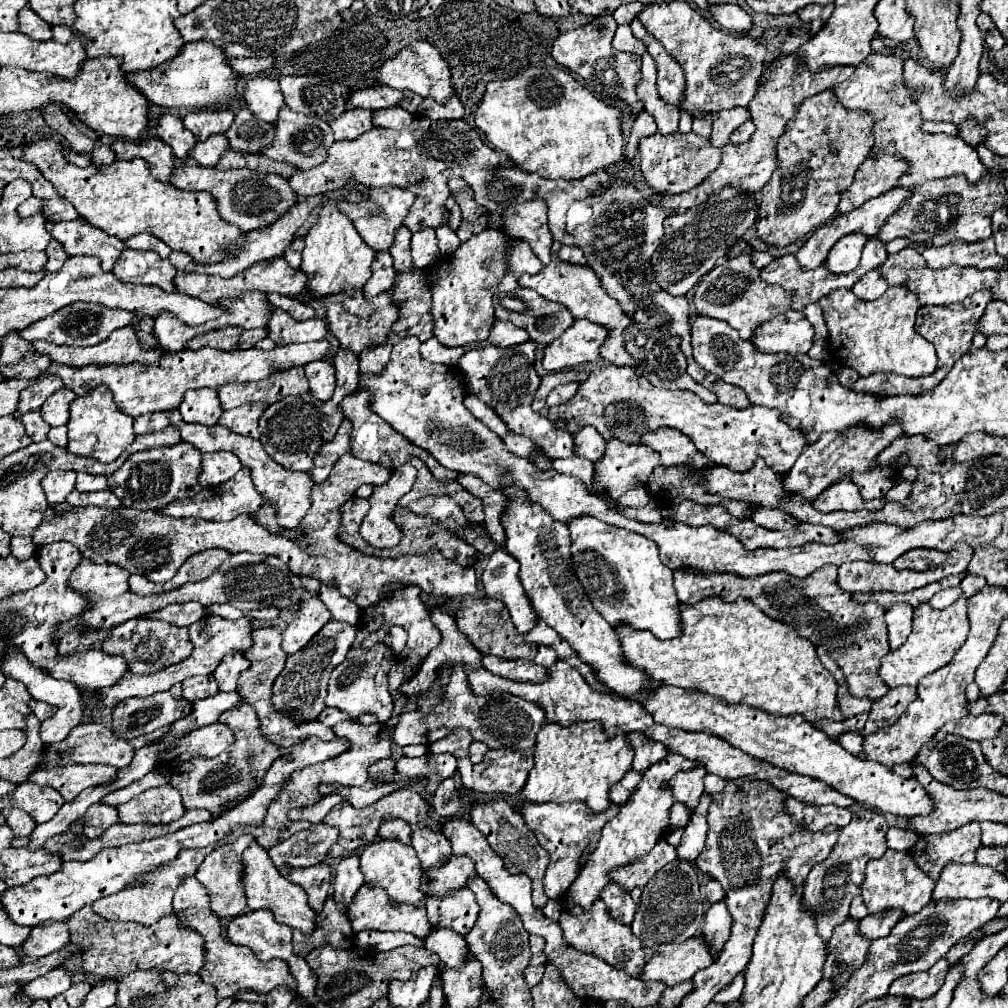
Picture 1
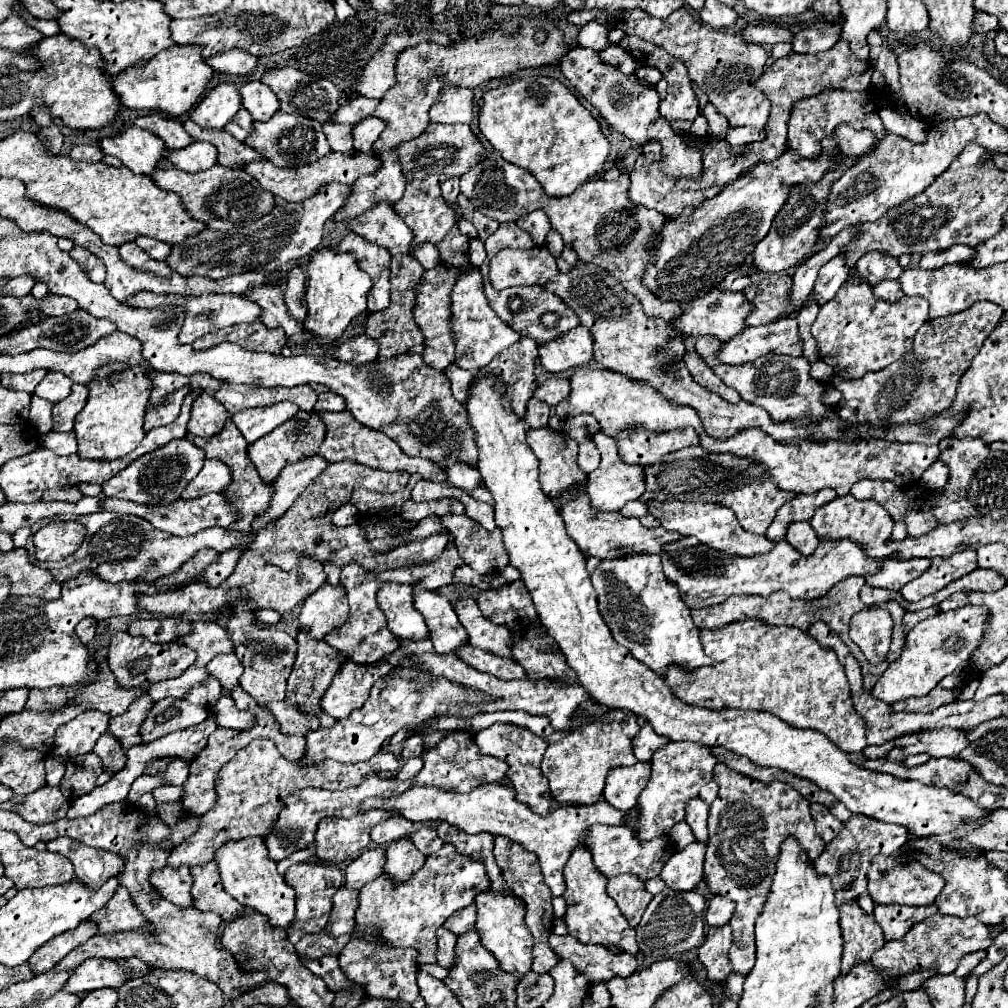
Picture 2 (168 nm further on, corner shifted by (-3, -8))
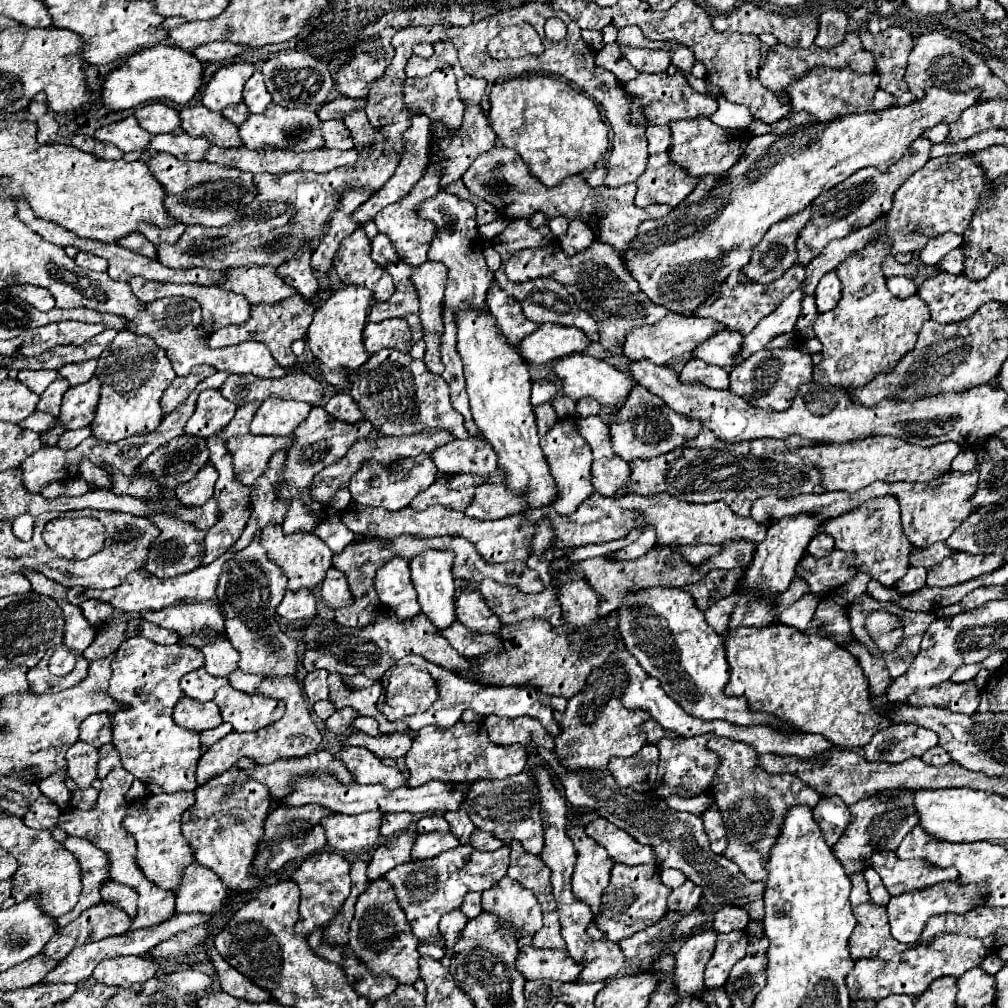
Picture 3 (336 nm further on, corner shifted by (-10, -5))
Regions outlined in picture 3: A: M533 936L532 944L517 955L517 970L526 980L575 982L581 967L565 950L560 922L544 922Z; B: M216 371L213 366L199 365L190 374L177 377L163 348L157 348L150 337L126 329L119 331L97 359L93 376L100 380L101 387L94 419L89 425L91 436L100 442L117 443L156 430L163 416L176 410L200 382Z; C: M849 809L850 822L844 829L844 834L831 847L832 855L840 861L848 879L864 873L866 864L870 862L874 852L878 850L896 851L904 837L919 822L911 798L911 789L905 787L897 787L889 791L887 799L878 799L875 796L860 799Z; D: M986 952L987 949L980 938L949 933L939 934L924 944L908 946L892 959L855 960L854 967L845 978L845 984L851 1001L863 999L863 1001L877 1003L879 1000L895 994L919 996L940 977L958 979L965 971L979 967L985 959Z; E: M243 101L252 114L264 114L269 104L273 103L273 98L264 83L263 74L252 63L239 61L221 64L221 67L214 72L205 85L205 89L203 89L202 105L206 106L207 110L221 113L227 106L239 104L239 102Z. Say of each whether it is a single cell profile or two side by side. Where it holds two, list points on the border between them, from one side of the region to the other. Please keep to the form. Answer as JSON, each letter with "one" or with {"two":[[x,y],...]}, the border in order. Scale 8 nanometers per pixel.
{"A":{"two":[[531,945],[537,948],[564,949]]},"B":{"two":[[177,377],[165,388],[159,399],[163,415]]},"C":"one","D":"one","E":{"two":[[256,68],[243,84],[243,100]]}}

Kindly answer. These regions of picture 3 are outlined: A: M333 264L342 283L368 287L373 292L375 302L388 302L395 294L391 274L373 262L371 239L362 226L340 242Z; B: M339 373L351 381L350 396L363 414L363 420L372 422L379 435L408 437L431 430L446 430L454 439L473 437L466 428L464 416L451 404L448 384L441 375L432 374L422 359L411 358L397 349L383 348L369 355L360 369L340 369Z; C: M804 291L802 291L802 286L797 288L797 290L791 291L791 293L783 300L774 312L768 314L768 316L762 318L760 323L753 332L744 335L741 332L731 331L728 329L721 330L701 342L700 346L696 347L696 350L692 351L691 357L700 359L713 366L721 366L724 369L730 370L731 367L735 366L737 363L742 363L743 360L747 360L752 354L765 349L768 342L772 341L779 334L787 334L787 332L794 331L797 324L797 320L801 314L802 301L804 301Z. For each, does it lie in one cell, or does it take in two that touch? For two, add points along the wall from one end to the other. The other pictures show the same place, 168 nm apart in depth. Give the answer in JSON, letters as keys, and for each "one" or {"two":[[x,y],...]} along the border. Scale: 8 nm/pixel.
{"A":"one","B":"one","C":{"two":[[745,335],[736,360],[737,362]]}}

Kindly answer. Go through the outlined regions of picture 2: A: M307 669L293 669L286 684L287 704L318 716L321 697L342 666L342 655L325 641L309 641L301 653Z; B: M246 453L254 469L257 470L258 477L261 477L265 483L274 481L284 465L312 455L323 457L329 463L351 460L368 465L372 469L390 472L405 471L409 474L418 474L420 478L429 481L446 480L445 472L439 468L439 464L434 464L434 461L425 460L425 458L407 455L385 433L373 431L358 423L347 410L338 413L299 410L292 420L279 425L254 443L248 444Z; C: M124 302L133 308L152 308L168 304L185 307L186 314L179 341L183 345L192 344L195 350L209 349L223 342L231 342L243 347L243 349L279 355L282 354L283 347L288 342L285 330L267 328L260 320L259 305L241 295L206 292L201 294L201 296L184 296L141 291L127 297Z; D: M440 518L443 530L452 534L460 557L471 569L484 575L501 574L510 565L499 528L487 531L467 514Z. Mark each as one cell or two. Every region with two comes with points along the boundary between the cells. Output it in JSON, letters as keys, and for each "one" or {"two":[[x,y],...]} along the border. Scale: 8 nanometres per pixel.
{"A":"one","B":{"two":[[317,412],[316,414],[322,421],[325,431],[322,441],[313,454]]},"C":{"two":[[259,318],[207,332],[191,343]]},"D":"one"}

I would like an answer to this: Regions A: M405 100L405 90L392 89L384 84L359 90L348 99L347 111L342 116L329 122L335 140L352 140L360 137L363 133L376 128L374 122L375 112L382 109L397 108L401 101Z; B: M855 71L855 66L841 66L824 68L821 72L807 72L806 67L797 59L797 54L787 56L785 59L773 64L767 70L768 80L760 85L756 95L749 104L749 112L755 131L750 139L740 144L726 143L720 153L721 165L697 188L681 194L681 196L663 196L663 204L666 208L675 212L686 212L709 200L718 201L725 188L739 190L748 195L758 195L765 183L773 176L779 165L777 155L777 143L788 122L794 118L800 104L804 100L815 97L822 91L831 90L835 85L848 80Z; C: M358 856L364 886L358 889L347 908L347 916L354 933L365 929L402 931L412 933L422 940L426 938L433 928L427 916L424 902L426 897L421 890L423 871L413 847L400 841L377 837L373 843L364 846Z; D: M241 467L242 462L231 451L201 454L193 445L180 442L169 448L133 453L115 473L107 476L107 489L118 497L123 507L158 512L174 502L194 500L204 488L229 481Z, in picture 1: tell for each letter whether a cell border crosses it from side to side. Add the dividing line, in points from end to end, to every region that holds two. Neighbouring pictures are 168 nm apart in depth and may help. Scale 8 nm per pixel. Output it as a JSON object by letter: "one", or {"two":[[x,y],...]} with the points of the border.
{"A":{"two":[[347,108],[366,107],[371,108],[374,112]]},"B":"one","C":{"two":[[364,885],[379,887],[392,904],[407,903],[417,905],[423,901]]},"D":{"two":[[201,454],[199,481],[205,487]]}}

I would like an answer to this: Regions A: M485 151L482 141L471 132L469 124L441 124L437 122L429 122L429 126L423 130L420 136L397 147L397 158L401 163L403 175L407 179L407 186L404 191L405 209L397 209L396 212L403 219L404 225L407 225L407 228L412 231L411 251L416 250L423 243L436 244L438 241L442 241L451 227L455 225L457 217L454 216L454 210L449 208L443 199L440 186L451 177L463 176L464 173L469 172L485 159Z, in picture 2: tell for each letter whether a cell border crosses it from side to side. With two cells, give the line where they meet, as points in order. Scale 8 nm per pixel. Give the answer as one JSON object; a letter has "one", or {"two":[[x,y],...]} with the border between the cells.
{"A":"one"}

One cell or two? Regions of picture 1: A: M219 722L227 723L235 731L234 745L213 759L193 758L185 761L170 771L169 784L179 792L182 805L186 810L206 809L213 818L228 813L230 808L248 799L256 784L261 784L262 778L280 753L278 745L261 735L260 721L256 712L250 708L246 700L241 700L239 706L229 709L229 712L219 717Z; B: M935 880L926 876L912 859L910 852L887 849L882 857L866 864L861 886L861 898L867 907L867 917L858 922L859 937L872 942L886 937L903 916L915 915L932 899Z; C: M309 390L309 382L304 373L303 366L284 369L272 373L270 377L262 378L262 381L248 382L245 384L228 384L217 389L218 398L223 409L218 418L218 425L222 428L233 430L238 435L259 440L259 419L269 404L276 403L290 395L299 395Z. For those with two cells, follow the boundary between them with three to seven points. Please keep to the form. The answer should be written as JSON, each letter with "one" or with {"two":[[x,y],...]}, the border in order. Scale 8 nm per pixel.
{"A":"one","B":{"two":[[903,915],[898,910],[893,910],[882,915],[868,916]]},"C":{"two":[[268,404],[248,403],[240,407],[223,410]]}}

